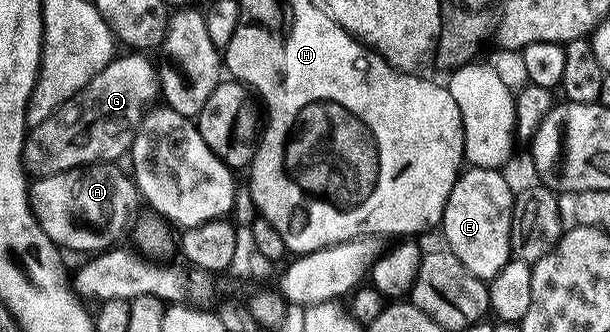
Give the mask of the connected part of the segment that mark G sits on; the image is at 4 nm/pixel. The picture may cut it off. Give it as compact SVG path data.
M127 53L113 58L84 85L72 99L65 101L45 121L32 126L23 141L21 164L24 172L31 177L56 175L74 167L87 167L90 163L110 164L128 154L131 142L137 137L147 98L157 91L157 67L146 59L143 53Z

